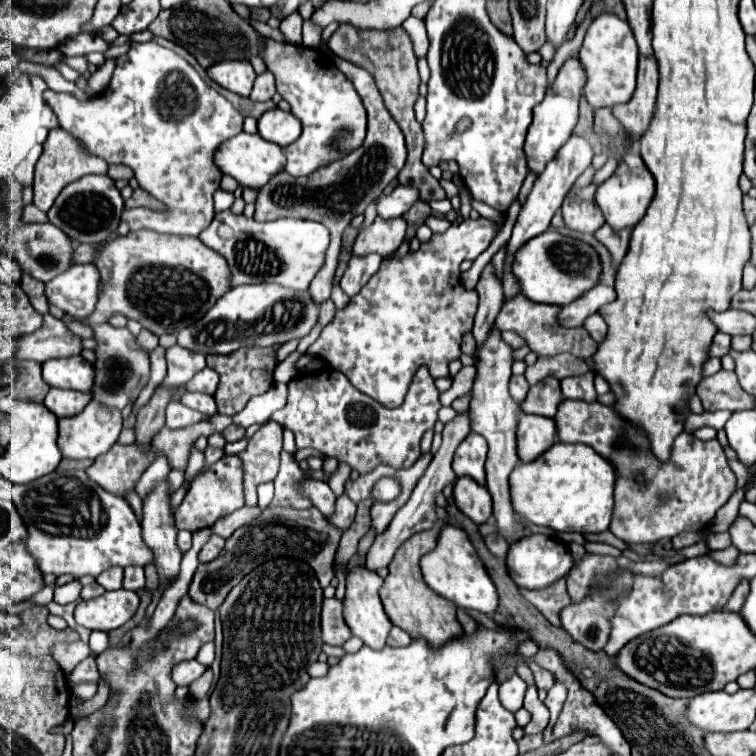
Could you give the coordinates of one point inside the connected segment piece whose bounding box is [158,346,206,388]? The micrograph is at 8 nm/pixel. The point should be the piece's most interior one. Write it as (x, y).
(182, 364)

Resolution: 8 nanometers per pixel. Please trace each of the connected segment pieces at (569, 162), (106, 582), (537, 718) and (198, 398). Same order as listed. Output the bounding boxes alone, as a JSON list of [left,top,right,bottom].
[[504,134,594,296],[96,566,124,590],[524,686,548,734],[180,392,216,416]]

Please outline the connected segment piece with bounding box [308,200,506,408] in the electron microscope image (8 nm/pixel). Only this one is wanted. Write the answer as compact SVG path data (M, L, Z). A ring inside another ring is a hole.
M472 200L472 208L478 210L482 217L466 218L458 224L452 224L446 232L434 234L430 242L422 244L420 250L414 254L406 254L400 260L384 260L380 264L380 270L368 280L368 284L358 292L358 296L350 298L350 304L344 310L336 312L334 320L322 330L320 338L308 348L308 354L318 354L326 358L326 362L332 368L340 370L352 382L354 388L358 388L360 392L368 394L370 398L388 408L396 408L404 402L408 384L420 364L426 364L430 368L432 378L450 376L448 364L460 358L462 354L462 334L472 330L479 300L475 289L466 292L460 284L460 264L462 260L476 260L496 236L494 222L498 224L500 232L506 220L504 214L500 214L484 202Z

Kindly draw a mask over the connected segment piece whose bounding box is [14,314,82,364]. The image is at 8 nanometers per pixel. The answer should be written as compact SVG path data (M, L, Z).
M44 314L44 322L36 332L18 338L18 350L14 358L44 364L50 358L66 358L80 354L80 350L80 338L74 336L62 320Z

